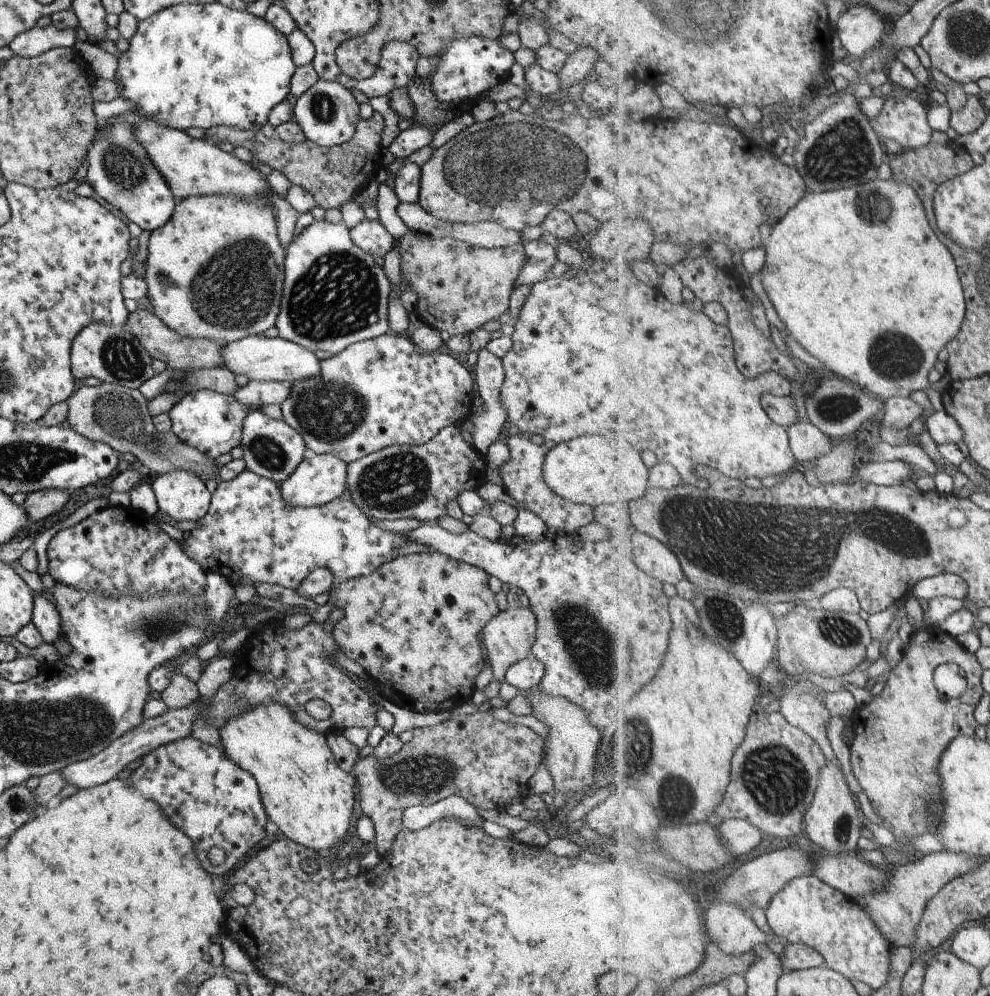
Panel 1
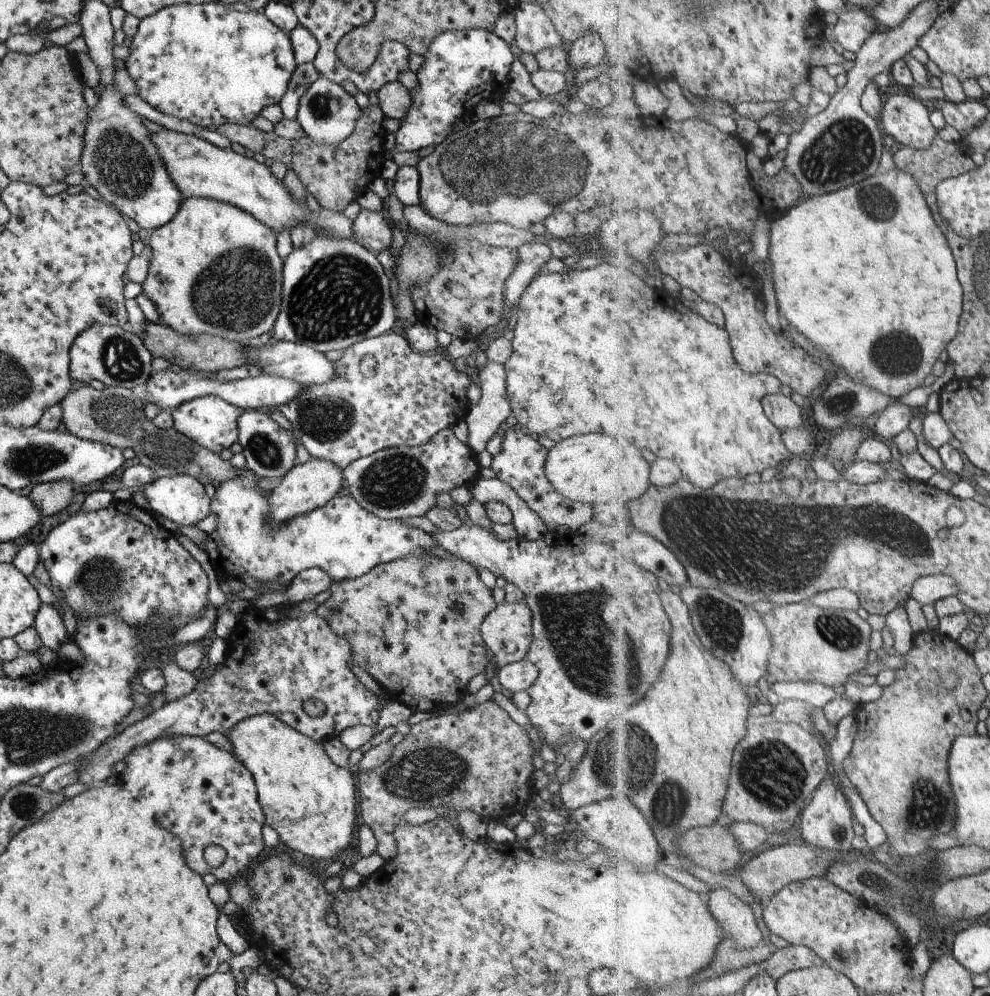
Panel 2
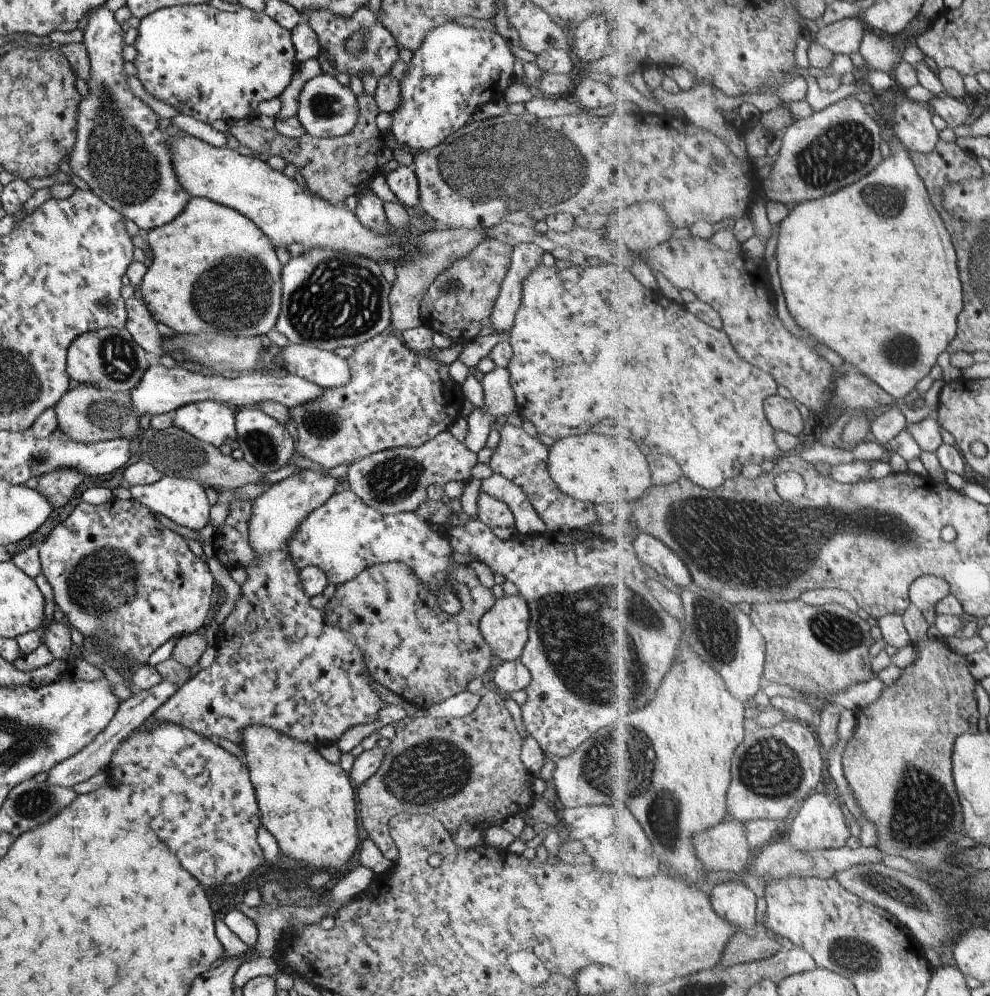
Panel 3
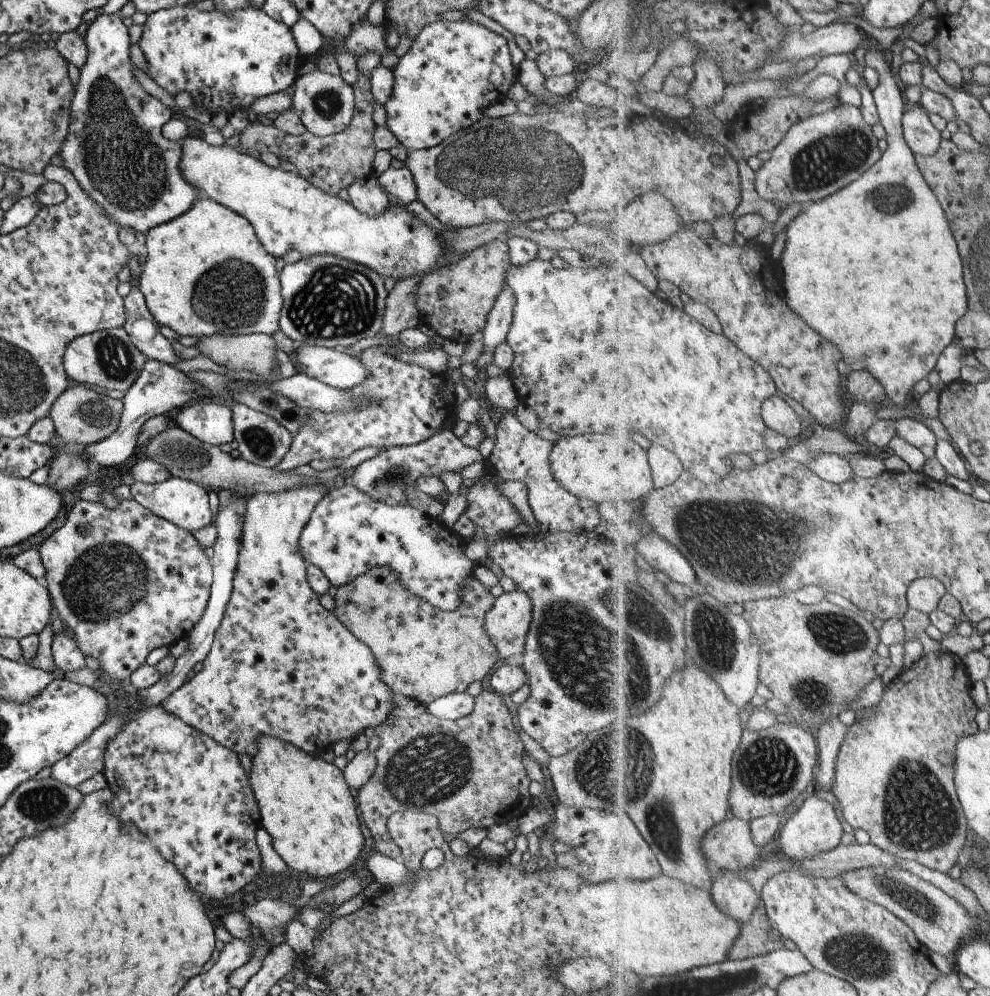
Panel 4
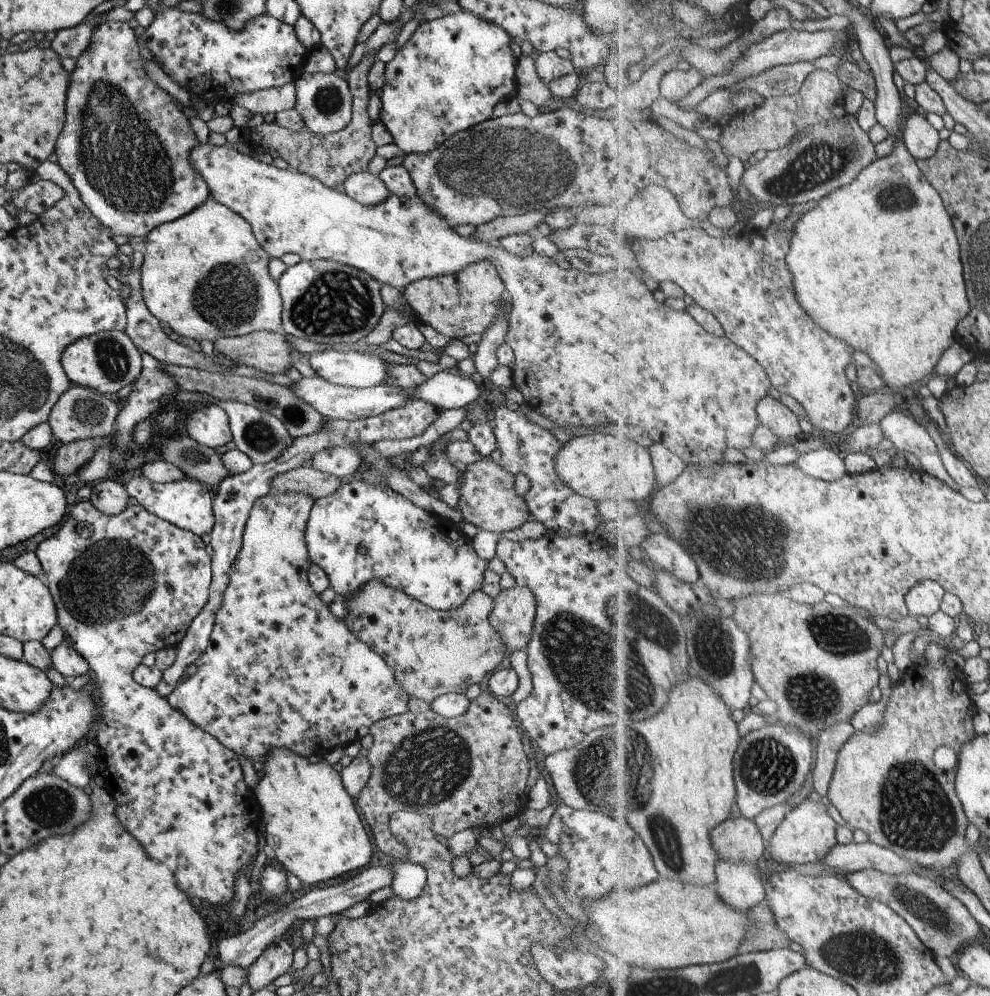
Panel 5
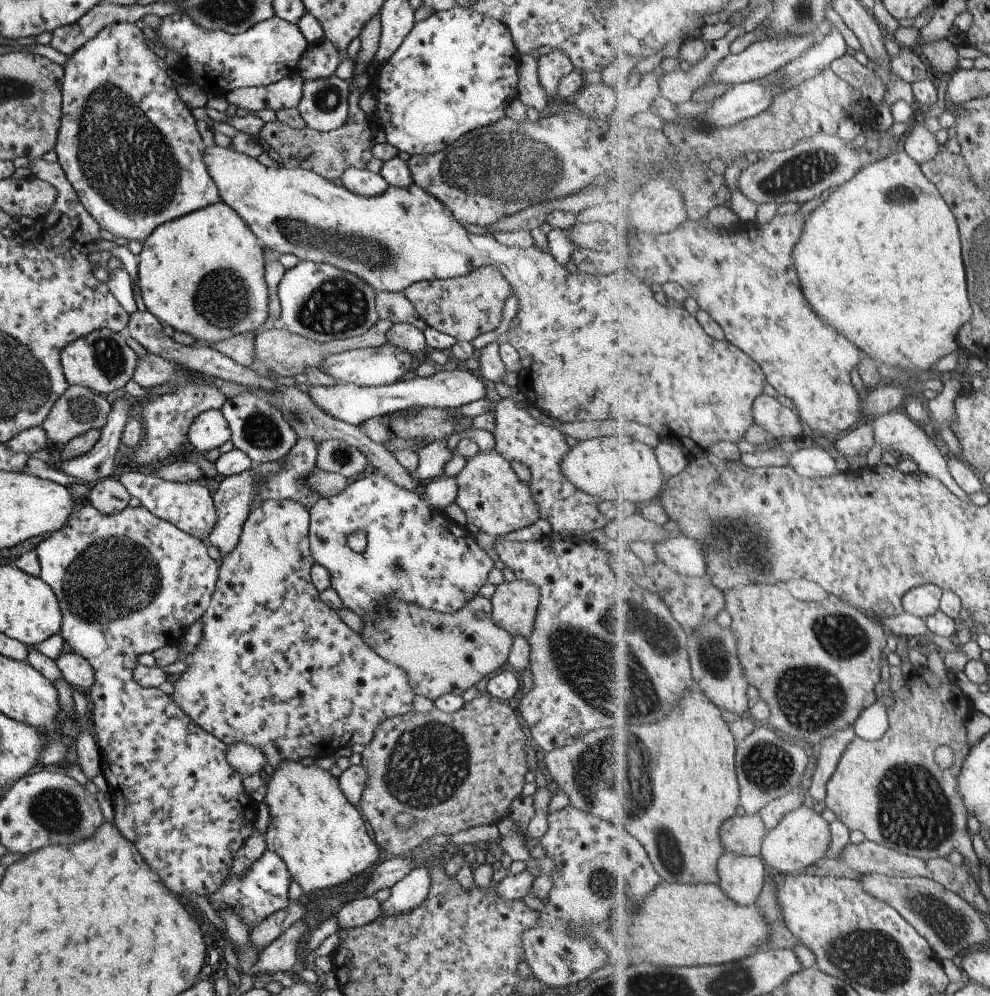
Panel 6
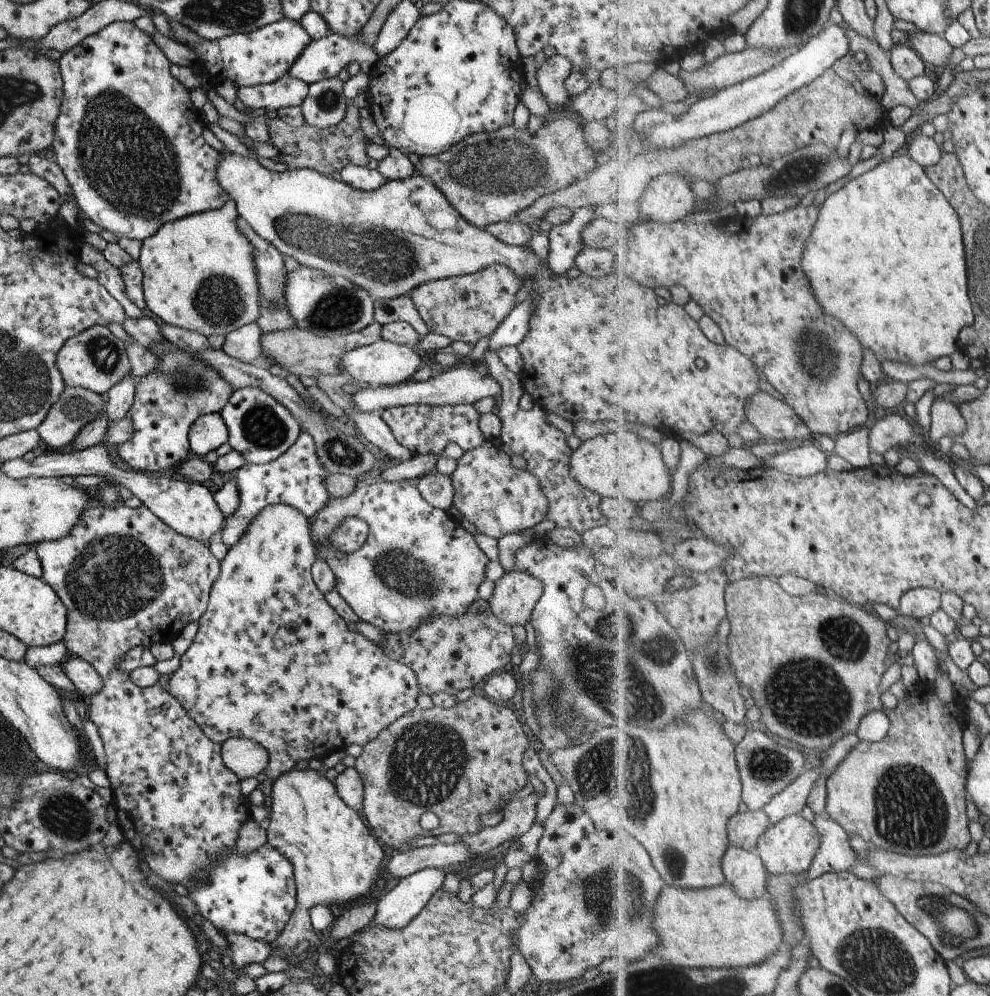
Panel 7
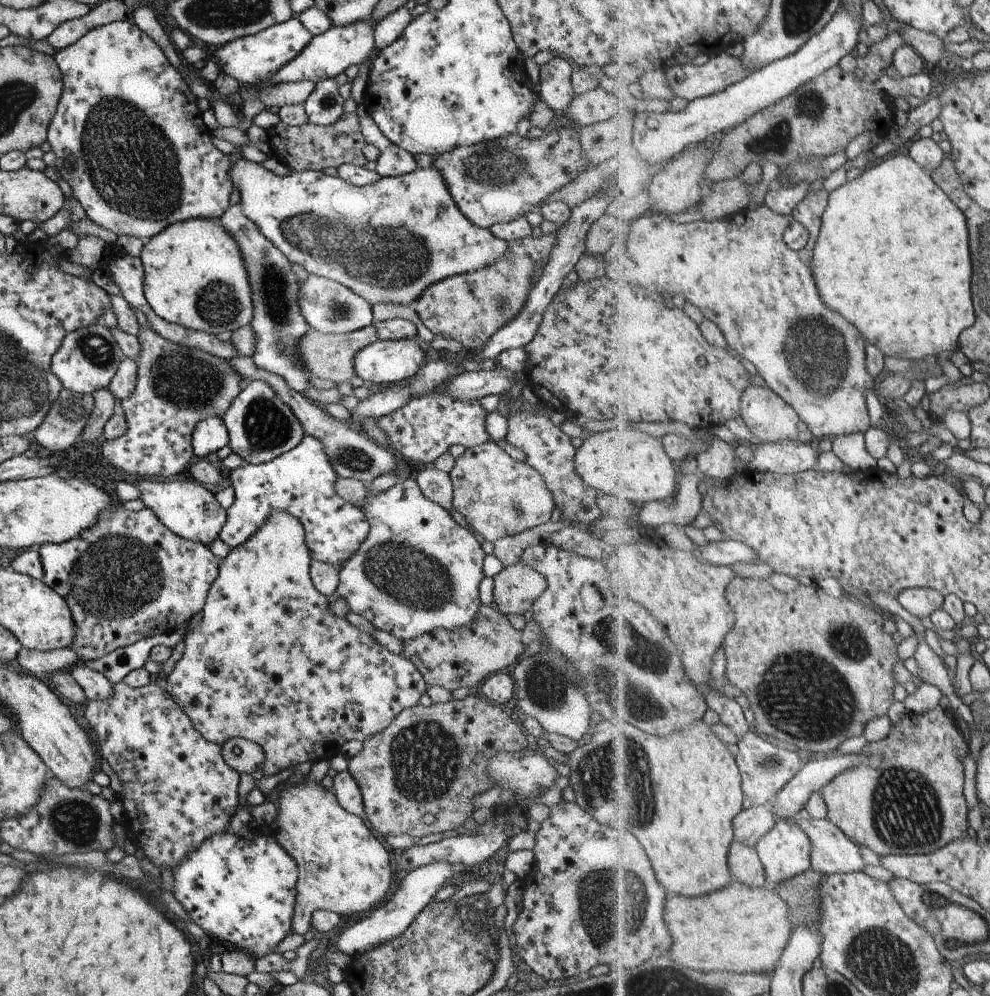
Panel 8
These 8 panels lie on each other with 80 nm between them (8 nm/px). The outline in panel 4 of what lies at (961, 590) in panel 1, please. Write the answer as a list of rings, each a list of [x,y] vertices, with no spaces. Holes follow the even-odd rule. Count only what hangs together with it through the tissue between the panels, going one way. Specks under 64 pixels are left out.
[[[935,577],[920,578],[908,590],[908,601],[915,610],[933,614],[942,598],[948,593],[946,586]]]

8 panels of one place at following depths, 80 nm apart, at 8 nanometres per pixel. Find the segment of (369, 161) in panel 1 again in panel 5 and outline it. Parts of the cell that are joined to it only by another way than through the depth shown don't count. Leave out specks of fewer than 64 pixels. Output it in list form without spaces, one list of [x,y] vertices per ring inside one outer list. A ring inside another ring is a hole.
[[[364,54],[357,65],[347,74],[345,80],[349,94],[351,94],[351,111],[349,123],[342,130],[321,135],[312,134],[305,127],[299,131],[289,131],[274,122],[262,123],[249,132],[249,145],[256,150],[268,152],[273,157],[283,159],[289,170],[309,174],[327,188],[342,184],[349,174],[367,171],[367,164],[374,157],[376,147],[370,136],[370,127],[373,123],[366,112],[367,99],[371,95],[366,77],[375,59],[375,54]]]

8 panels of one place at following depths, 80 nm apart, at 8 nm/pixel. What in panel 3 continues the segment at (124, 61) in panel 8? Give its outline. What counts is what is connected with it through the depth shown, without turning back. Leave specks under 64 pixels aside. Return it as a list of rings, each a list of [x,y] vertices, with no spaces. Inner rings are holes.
[[[101,5],[87,14],[87,24],[82,32],[81,42],[86,48],[90,66],[90,77],[86,82],[88,92],[87,96],[80,96],[77,105],[76,141],[67,164],[77,178],[87,183],[97,198],[119,212],[125,220],[132,220],[139,229],[148,232],[175,218],[175,215],[183,210],[189,196],[175,178],[165,135],[158,128],[158,116],[138,97],[133,96],[125,83],[124,61],[121,58],[124,34],[113,19],[113,13]]]

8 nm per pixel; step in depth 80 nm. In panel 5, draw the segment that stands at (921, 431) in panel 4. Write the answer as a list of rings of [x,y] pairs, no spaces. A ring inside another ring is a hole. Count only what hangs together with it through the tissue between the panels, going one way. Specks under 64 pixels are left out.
[[[896,411],[881,420],[883,434],[893,443],[894,451],[913,454],[919,460],[921,470],[945,482],[953,490],[959,490],[960,485],[947,471],[947,461],[941,457],[941,450],[928,432],[927,425],[919,424],[913,416],[907,415]]]

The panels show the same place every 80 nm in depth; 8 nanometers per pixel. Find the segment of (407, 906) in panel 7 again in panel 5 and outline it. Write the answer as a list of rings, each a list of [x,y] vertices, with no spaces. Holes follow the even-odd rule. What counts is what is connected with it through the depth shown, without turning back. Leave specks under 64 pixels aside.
[[[386,860],[381,863],[389,863],[391,870],[391,889],[395,898],[401,900],[413,900],[423,892],[426,882],[426,872],[417,863],[408,860]]]

